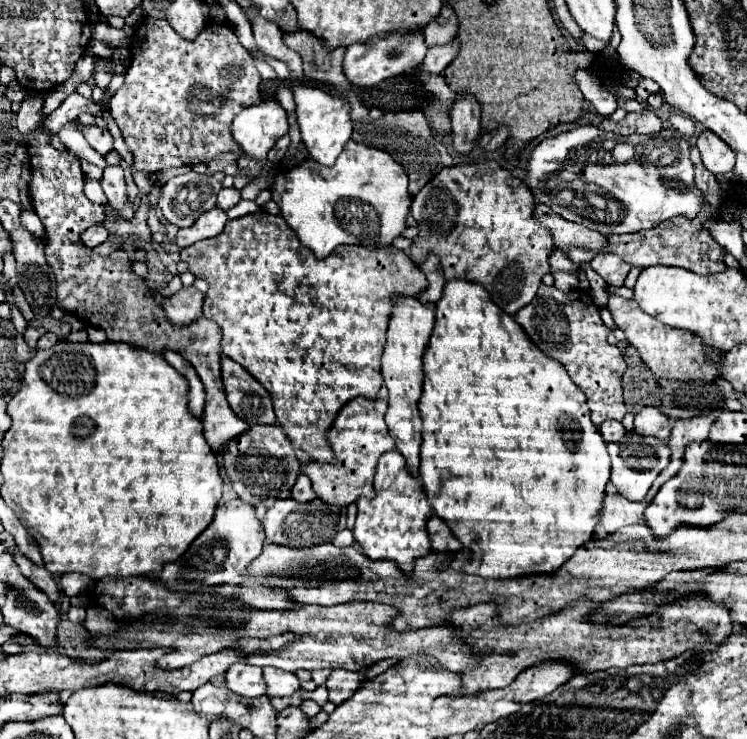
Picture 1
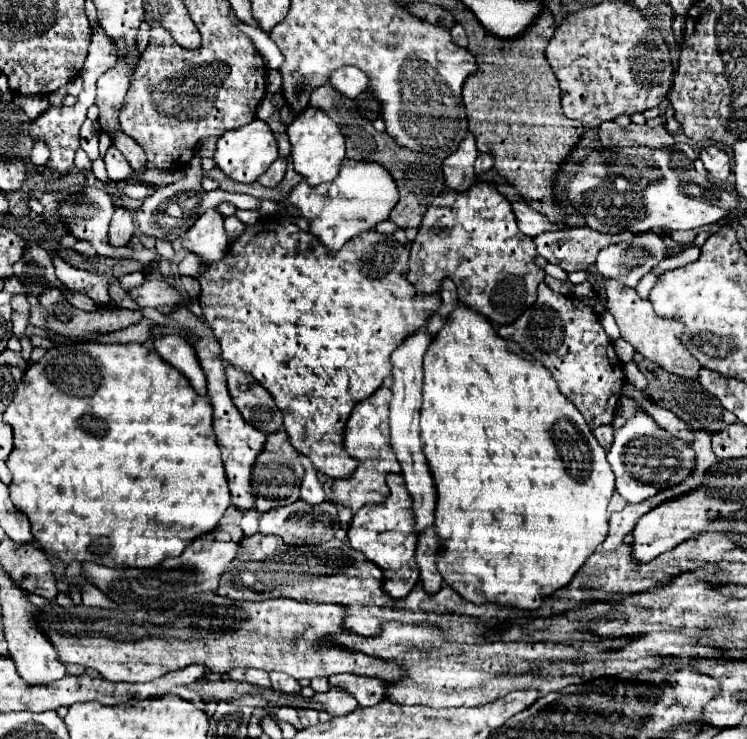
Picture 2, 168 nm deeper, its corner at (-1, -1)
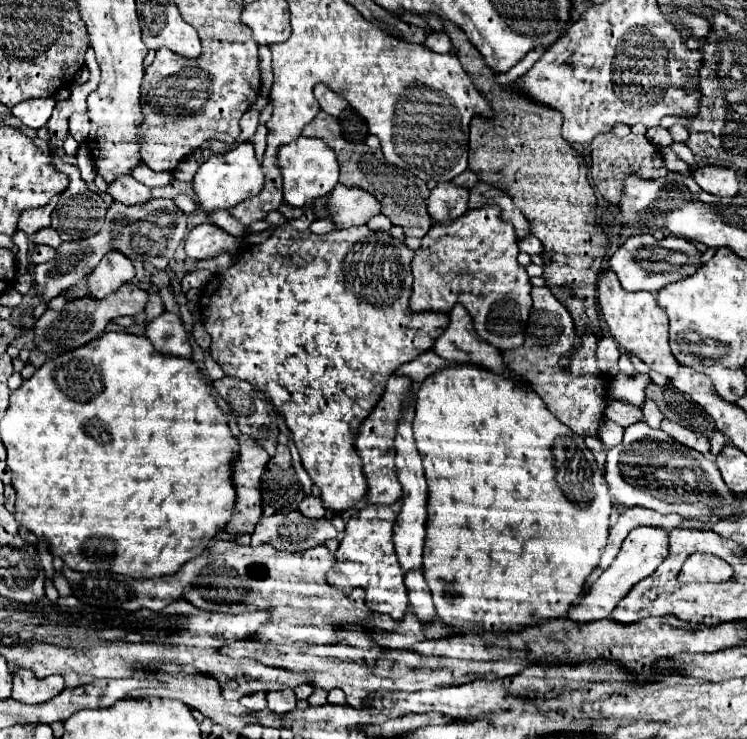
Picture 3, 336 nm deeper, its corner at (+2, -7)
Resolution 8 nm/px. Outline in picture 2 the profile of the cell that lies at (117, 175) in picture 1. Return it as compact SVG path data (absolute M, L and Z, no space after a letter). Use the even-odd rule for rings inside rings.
M116 207L110 227L108 227L108 243L112 247L128 245L134 235L134 223L132 223L132 211L124 207Z

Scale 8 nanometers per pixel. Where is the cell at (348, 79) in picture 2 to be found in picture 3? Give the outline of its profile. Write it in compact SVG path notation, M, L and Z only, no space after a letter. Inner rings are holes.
M319 83L319 85L315 87L315 99L319 101L319 105L321 105L321 109L323 109L325 113L335 115L335 117L347 107L347 101L343 101L343 97L339 97L339 93L335 93L333 89L329 89L329 87L323 85L323 83Z

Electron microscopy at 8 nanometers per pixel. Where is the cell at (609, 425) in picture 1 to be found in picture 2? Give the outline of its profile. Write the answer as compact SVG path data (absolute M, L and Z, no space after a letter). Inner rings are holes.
M612 425L596 427L596 429L592 429L592 433L594 433L594 437L598 439L598 443L600 443L604 449L608 449L608 447L610 447L610 439L612 439L612 435L614 435Z

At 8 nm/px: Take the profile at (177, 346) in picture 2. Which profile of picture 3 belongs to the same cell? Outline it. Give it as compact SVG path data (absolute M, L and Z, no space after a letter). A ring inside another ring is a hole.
M165 311L155 321L151 321L145 329L147 339L153 343L153 347L159 353L165 355L177 355L177 357L191 357L191 345L189 337L175 313Z

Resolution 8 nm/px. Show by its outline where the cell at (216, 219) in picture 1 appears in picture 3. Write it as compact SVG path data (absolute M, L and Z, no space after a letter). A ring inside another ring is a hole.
M201 223L185 239L185 253L191 259L213 259L219 251L235 251L241 241L213 223Z

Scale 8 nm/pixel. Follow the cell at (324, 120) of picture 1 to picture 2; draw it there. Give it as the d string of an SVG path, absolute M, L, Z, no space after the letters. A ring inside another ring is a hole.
M306 107L306 111L302 111L302 117L296 117L288 125L288 139L292 147L290 157L294 171L302 175L302 179L310 187L316 187L320 183L330 183L336 179L340 171L340 163L344 159L344 137L340 133L340 127L326 113L314 107Z

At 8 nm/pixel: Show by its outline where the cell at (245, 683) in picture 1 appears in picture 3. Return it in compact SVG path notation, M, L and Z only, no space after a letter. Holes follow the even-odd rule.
M257 691L257 693L249 693L249 695L243 695L239 699L241 705L245 705L249 711L261 711L267 707L267 701L265 701L265 691Z

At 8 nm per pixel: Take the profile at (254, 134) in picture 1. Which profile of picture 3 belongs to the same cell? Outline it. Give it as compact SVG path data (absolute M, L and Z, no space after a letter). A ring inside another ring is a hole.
M243 141L235 149L229 149L225 153L211 153L211 157L205 163L201 163L193 179L193 189L197 193L197 203L207 213L215 209L229 209L235 203L257 195L259 189L263 189L263 169L255 157L253 143Z

